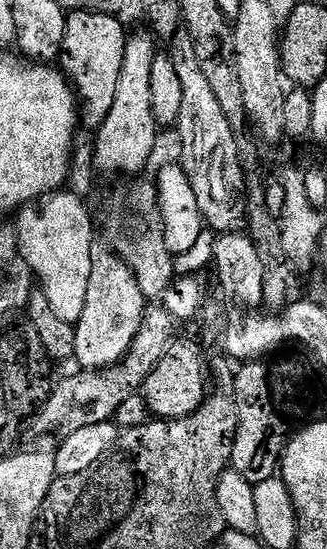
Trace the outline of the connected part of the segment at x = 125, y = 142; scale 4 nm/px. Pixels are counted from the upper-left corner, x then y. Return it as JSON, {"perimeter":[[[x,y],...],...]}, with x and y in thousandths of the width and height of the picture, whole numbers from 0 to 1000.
{"perimeter":[[[459,58],[440,62],[404,60],[382,80],[382,111],[370,117],[370,138],[358,146],[358,182],[346,182],[346,199],[321,219],[321,226],[303,231],[284,251],[291,268],[287,308],[309,319],[343,317],[364,324],[373,317],[401,317],[388,321],[425,321],[450,302],[450,293],[474,281],[474,257],[492,244],[489,231],[474,226],[468,211],[468,180],[456,153],[462,149],[468,109],[480,97],[480,71]]]}

